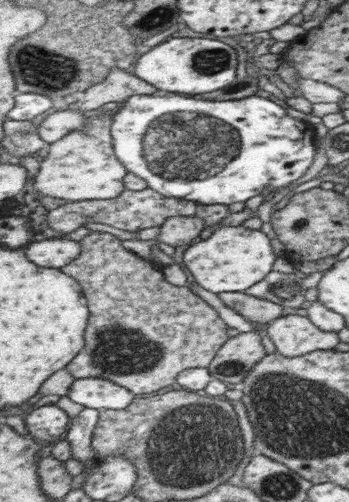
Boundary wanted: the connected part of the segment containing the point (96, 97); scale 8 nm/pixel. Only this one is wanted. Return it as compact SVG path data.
M112 68L109 75L104 78L101 83L94 85L92 88L87 88L84 97L71 104L67 104L61 108L51 108L47 113L43 113L39 117L35 117L33 124L41 127L45 122L45 118L57 110L81 109L87 111L90 109L97 109L107 105L107 103L119 102L124 103L131 95L141 95L141 93L157 93L154 85L147 83L144 79L137 77L134 72L130 73L125 69Z

